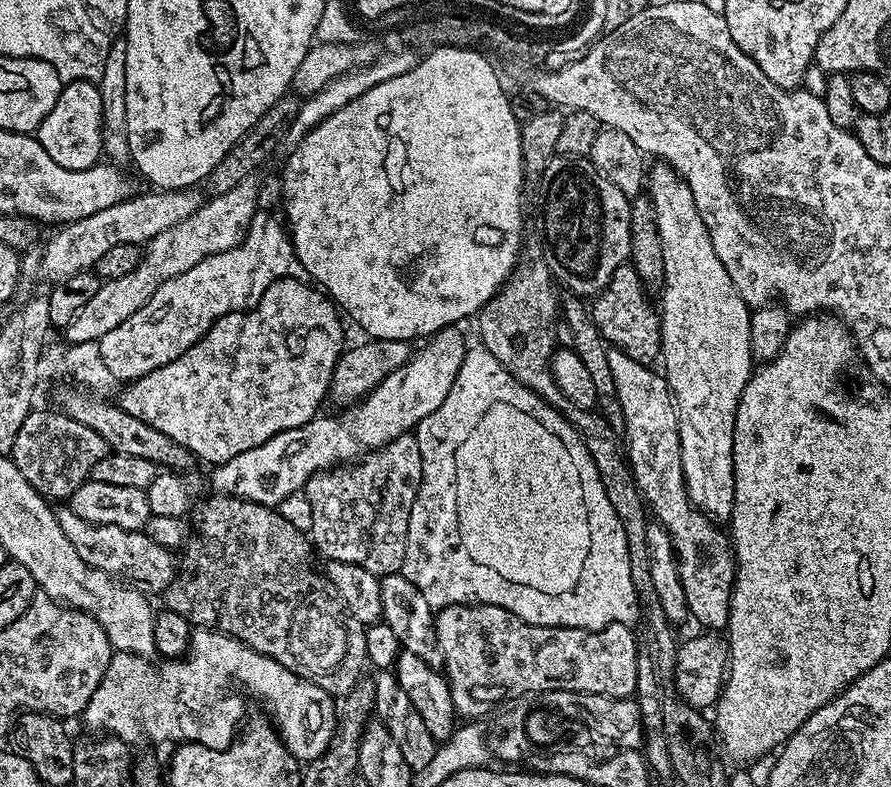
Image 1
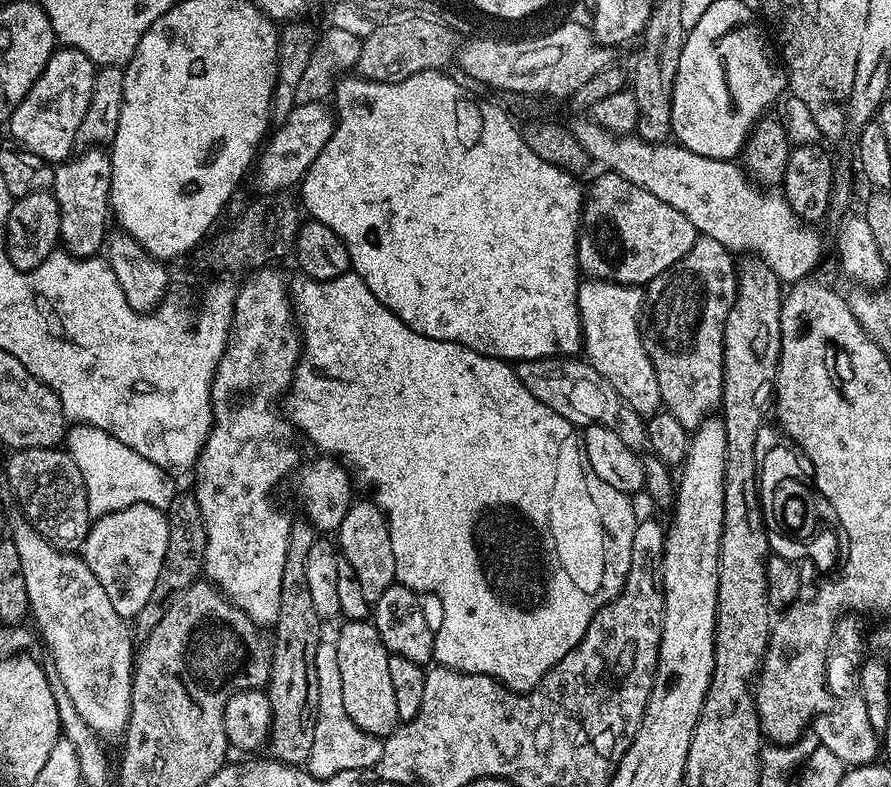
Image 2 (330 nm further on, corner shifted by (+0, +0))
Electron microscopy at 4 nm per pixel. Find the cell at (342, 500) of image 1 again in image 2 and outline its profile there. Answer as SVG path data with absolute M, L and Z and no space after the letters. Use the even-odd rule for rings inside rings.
M367 498L357 499L349 508L346 518L342 518L339 536L338 551L341 557L350 562L362 586L362 594L366 594L368 601L375 602L391 584L396 583L394 550L390 550L390 530L384 511Z

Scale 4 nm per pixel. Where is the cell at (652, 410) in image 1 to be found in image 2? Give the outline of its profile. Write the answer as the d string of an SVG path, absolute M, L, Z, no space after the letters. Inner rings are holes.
M584 278L576 295L576 305L580 314L580 335L582 352L587 363L592 365L621 398L628 403L641 418L656 415L661 411L662 390L658 390L658 374L646 354L642 313L646 303L646 292L635 284L615 284L609 280Z

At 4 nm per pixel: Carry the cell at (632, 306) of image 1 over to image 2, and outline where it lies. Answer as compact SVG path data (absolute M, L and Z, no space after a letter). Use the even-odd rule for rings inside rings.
M697 235L694 246L690 246L690 250L678 262L674 262L674 266L670 266L662 274L658 274L658 278L654 278L646 286L646 303L642 313L642 331L644 333L644 345L646 346L646 354L650 358L650 362L654 366L654 374L658 374L658 390L662 390L662 398L660 403L663 411L674 414L674 418L678 418L678 422L682 422L682 426L689 430L699 428L700 423L709 419L713 415L712 412L721 407L724 398L724 331L726 330L726 320L730 318L730 310L736 301L736 282L738 279L738 264L733 253L729 252L726 246L722 246L722 242L714 242L714 238L709 236Z

